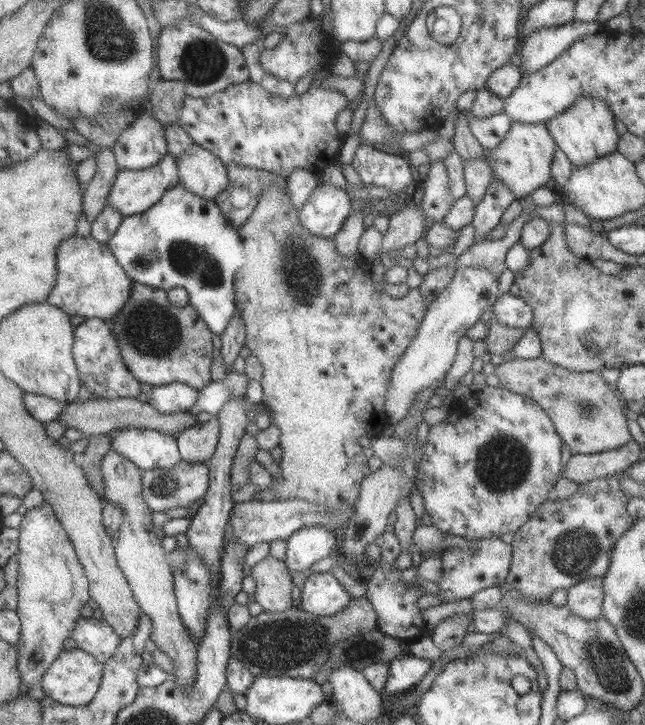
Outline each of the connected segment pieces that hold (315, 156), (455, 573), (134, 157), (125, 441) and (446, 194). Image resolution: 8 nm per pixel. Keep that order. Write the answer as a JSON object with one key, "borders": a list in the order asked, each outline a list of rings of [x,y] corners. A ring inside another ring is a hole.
{"borders":[[[[249,79],[204,98],[186,96],[177,123],[194,139],[195,144],[218,156],[226,166],[234,163],[261,168],[287,179],[294,169],[306,169],[318,174],[328,166],[337,164],[344,137],[336,129],[336,117],[350,105],[348,98],[338,90],[311,86],[304,94],[283,99]]],[[[500,537],[475,541],[478,543],[476,547],[448,548],[442,553],[443,573],[437,582],[440,594],[436,596],[443,602],[469,599],[483,588],[503,583],[509,575],[513,559],[512,545],[504,543]]],[[[142,110],[142,114],[121,132],[112,149],[121,169],[150,168],[169,154],[165,125]]],[[[150,428],[116,429],[109,433],[111,450],[130,460],[143,471],[174,468],[182,461],[174,436]]],[[[443,160],[430,163],[430,172],[421,186],[424,190],[423,211],[434,221],[443,221],[450,210],[455,198],[450,194],[449,176]]]]}

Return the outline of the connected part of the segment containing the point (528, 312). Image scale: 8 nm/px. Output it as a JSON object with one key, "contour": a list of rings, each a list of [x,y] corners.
{"contour":[[[503,293],[494,304],[494,314],[498,322],[512,328],[530,327],[533,321],[533,308],[519,295]]]}

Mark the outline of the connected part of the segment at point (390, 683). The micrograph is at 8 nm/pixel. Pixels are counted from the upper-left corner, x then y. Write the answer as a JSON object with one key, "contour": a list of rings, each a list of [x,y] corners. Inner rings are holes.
{"contour":[[[404,654],[391,660],[382,693],[385,699],[402,694],[415,688],[432,669],[432,663],[427,659]]]}

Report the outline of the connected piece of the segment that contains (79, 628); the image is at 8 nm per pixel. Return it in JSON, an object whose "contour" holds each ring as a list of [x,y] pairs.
{"contour":[[[80,617],[71,638],[77,648],[85,650],[102,665],[110,660],[118,650],[121,638],[118,633],[104,619]]]}

